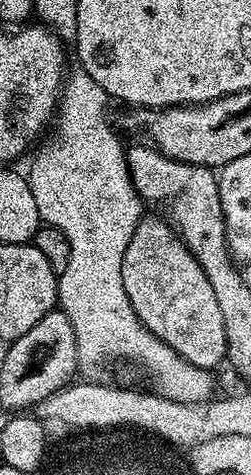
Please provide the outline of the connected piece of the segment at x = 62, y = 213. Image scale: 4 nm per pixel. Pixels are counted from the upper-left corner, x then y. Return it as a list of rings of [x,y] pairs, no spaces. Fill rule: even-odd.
[[[82,68],[76,69],[76,74],[68,73],[53,118],[55,131],[46,135],[47,143],[32,160],[29,173],[33,200],[37,204],[40,219],[48,226],[59,226],[69,240],[69,264],[65,264],[58,275],[59,293],[65,296],[65,302],[67,298],[65,313],[69,316],[69,324],[73,324],[79,362],[87,366],[131,362],[137,373],[144,374],[151,381],[150,389],[162,398],[171,398],[175,402],[202,402],[212,397],[212,371],[189,364],[177,352],[173,352],[169,344],[153,336],[153,332],[141,324],[137,312],[133,312],[133,304],[129,304],[129,296],[125,296],[125,284],[121,284],[121,260],[125,256],[125,248],[129,248],[129,240],[133,240],[133,232],[145,206],[131,183],[128,151],[119,143],[118,136],[107,123],[107,105],[107,93],[101,84],[97,84],[97,80],[90,78]]]

